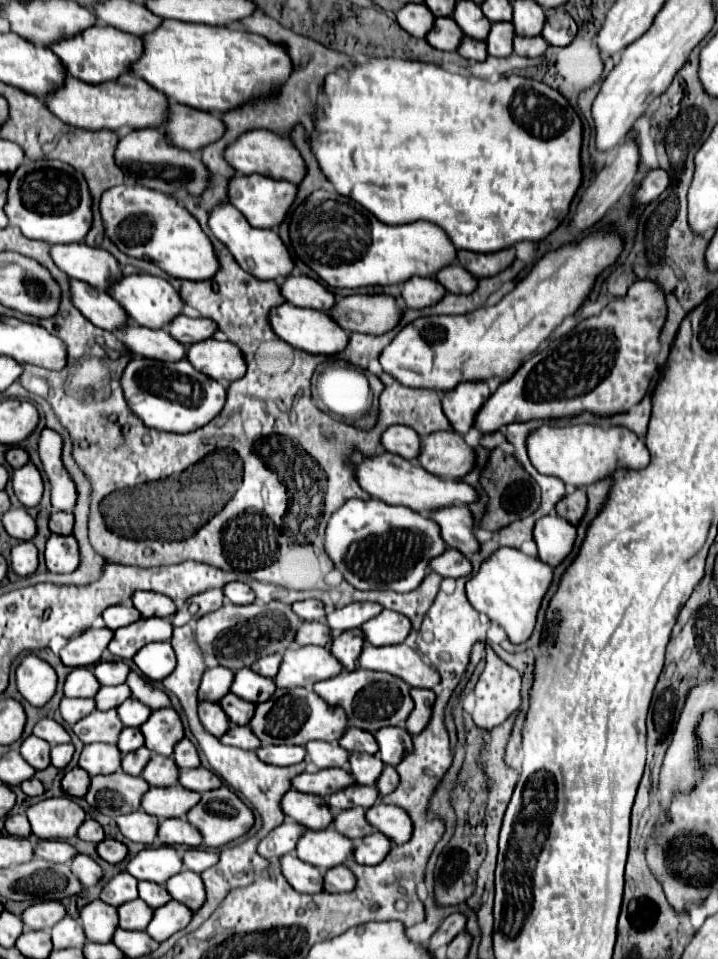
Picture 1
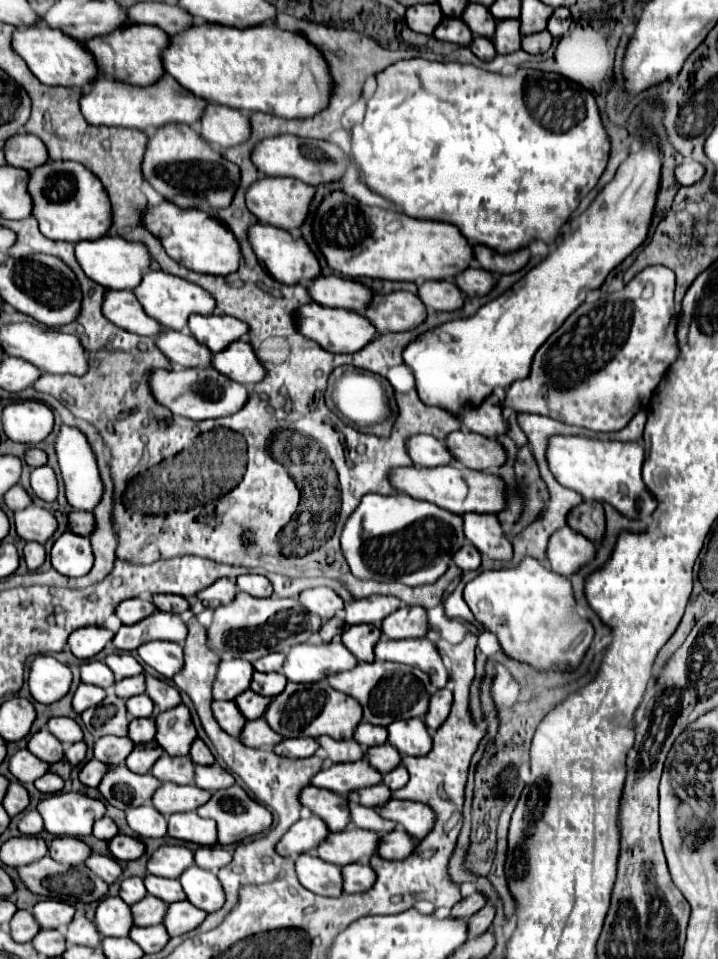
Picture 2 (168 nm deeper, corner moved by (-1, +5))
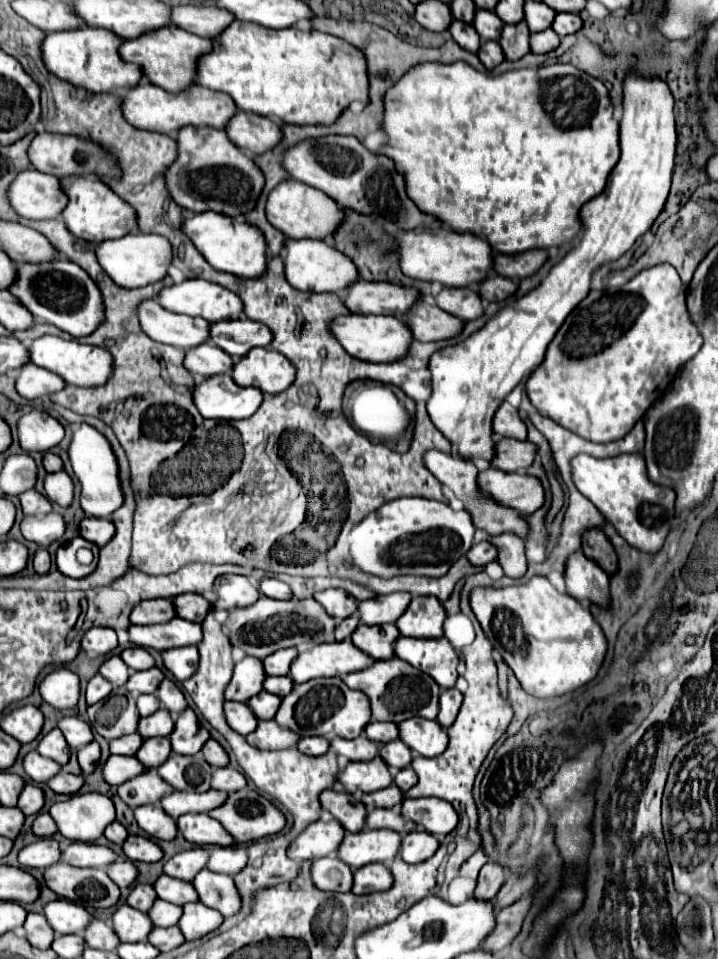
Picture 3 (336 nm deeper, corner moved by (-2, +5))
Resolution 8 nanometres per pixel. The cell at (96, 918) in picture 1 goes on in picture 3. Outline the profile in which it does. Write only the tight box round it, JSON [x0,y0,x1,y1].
[112,905,154,943]

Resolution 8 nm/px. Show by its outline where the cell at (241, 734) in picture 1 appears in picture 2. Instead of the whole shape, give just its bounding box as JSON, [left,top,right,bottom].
[239,717,281,747]

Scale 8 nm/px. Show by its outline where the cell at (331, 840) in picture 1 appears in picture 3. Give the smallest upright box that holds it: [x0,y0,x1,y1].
[338,831,402,871]

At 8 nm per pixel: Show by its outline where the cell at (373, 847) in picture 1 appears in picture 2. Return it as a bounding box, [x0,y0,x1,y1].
[377,827,413,859]

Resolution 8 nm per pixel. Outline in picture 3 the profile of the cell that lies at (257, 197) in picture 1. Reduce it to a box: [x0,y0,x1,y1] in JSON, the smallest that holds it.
[266,179,344,239]

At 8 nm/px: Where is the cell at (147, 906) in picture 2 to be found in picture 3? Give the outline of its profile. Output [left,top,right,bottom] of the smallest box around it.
[148,899,182,927]

